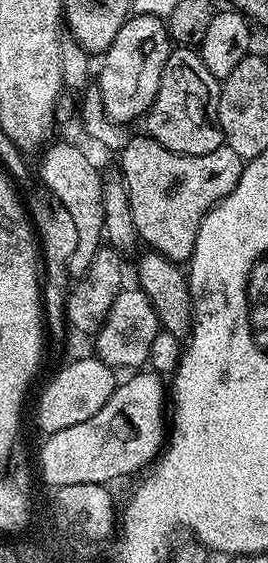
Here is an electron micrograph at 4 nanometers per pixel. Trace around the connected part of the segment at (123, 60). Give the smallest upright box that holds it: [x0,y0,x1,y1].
[97,16,173,126]

